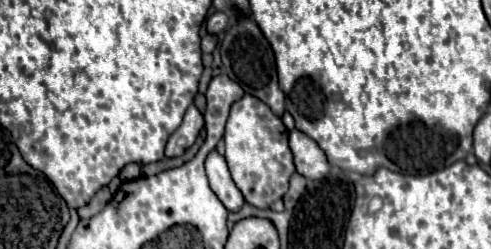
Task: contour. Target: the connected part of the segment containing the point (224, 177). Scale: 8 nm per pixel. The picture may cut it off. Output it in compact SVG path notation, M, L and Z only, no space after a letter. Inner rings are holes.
M212 151L206 157L204 167L206 167L206 177L210 181L210 187L218 195L218 199L224 203L224 207L230 211L238 211L244 205L244 197L230 177L226 159L218 151Z

